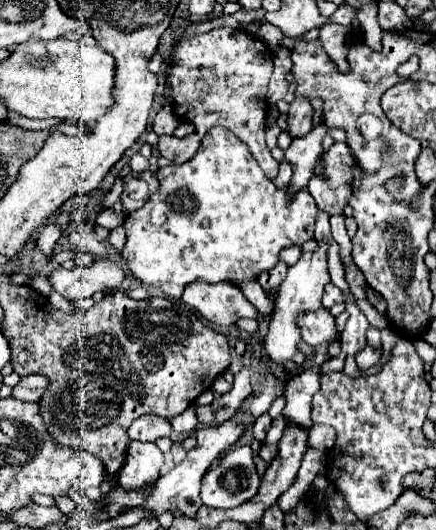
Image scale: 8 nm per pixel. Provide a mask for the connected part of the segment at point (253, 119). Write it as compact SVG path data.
M218 27L204 35L182 41L182 45L176 47L176 65L170 69L168 81L172 85L172 91L168 93L168 97L174 105L174 113L194 123L196 131L192 135L186 135L184 139L160 139L158 149L162 147L162 155L172 163L190 161L196 155L208 129L220 125L232 131L240 141L244 141L264 173L274 179L278 175L280 163L272 157L264 141L264 123L268 111L266 87L274 69L270 55L272 53L258 37L232 27Z

